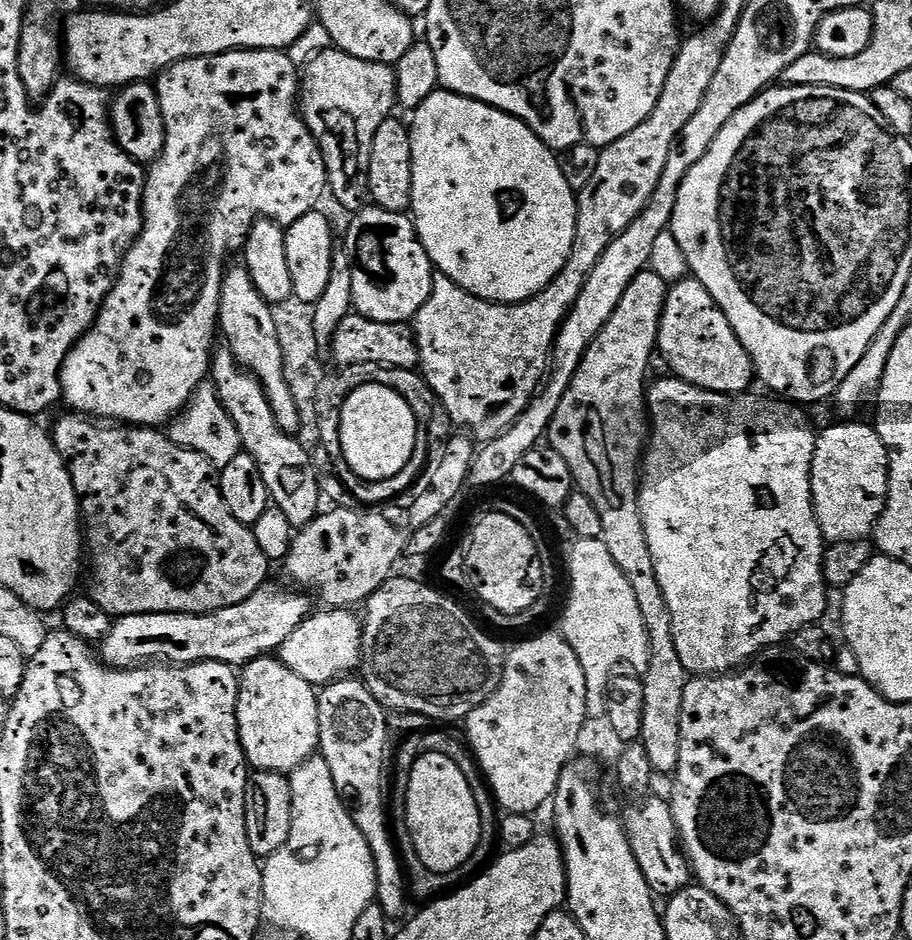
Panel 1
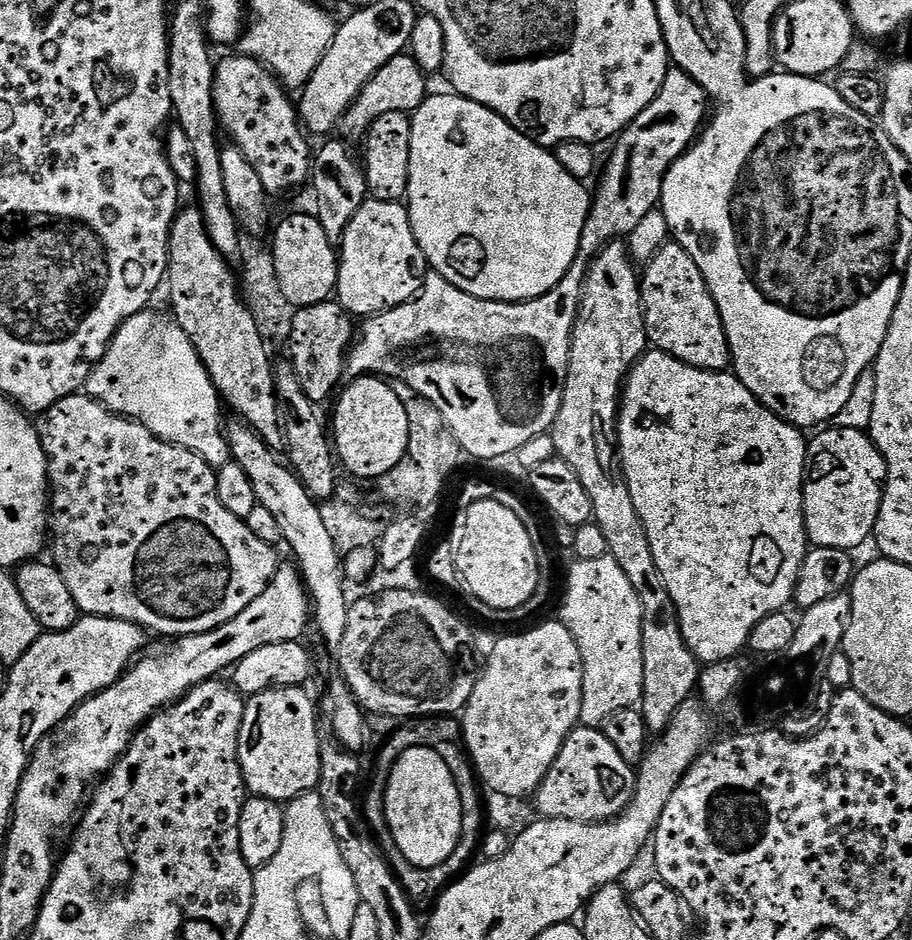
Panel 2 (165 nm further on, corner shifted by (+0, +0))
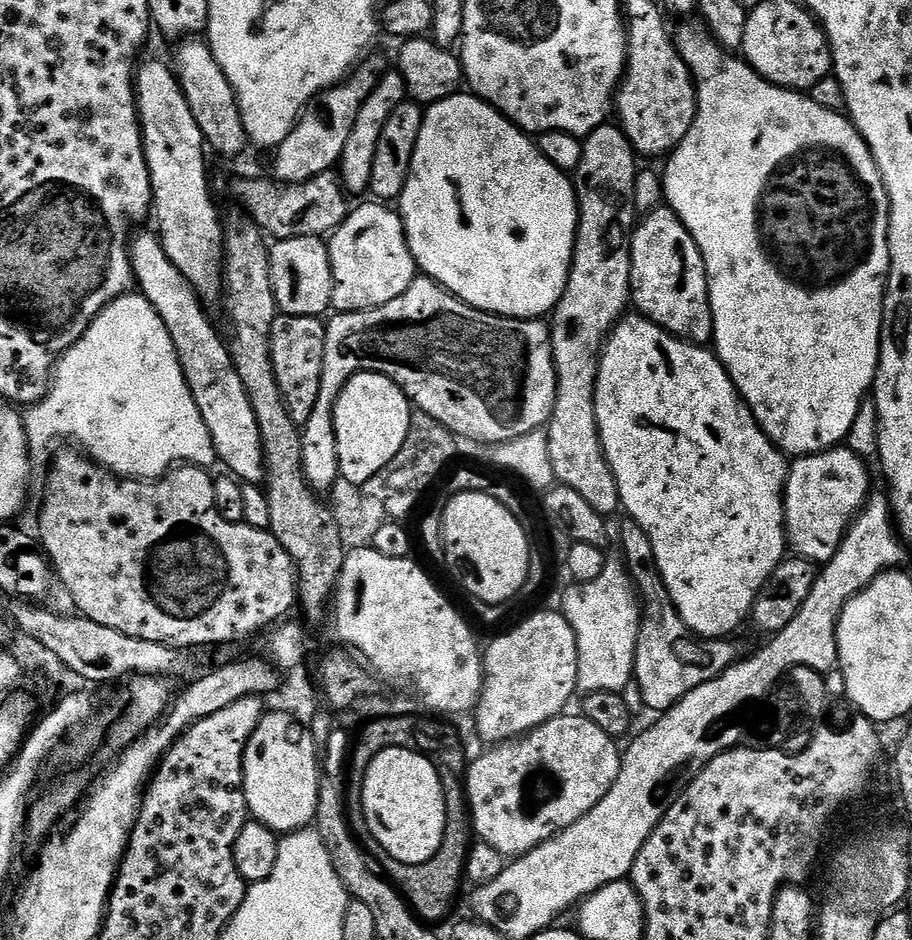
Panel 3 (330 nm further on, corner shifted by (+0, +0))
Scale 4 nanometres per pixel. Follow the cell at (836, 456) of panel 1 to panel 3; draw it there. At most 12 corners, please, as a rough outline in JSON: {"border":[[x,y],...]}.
{"border":[[837,446],[791,461],[784,535],[834,558],[868,503],[868,468]]}

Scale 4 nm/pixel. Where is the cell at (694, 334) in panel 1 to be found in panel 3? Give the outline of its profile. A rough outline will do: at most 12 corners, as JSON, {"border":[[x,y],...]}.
{"border":[[655,208],[632,233],[630,304],[671,336],[712,340],[706,262]]}

